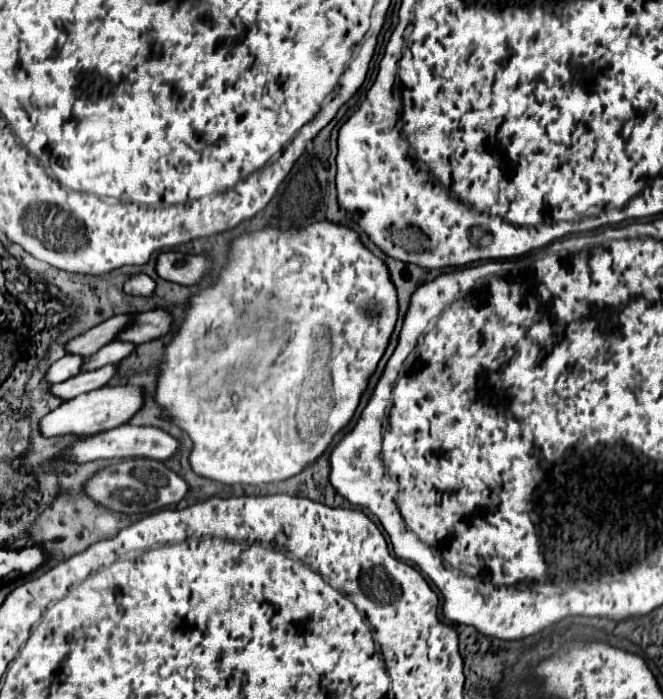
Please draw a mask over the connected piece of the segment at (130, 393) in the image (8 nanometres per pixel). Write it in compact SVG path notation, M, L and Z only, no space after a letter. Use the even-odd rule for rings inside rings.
M104 386L92 392L86 392L82 396L76 396L72 400L62 402L56 410L48 412L38 428L40 434L46 438L54 438L54 436L64 436L64 434L74 434L74 436L90 436L90 434L98 434L104 430L112 430L120 424L126 424L130 416L134 416L142 406L142 388L136 386Z

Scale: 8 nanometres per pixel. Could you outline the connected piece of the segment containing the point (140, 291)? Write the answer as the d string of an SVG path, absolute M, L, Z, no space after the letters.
M134 274L134 276L130 276L128 280L126 280L126 284L124 284L124 292L126 294L134 294L134 296L148 296L148 294L152 294L154 292L154 280L150 278L150 276L146 276L146 274Z

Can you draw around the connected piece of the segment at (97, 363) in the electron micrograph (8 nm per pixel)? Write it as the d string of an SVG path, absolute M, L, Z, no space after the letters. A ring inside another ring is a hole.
M112 340L108 346L102 346L102 350L98 350L96 354L92 356L86 356L82 360L82 370L96 370L96 368L102 368L106 364L118 364L122 358L126 358L130 352L132 352L134 344L130 342L116 342Z

